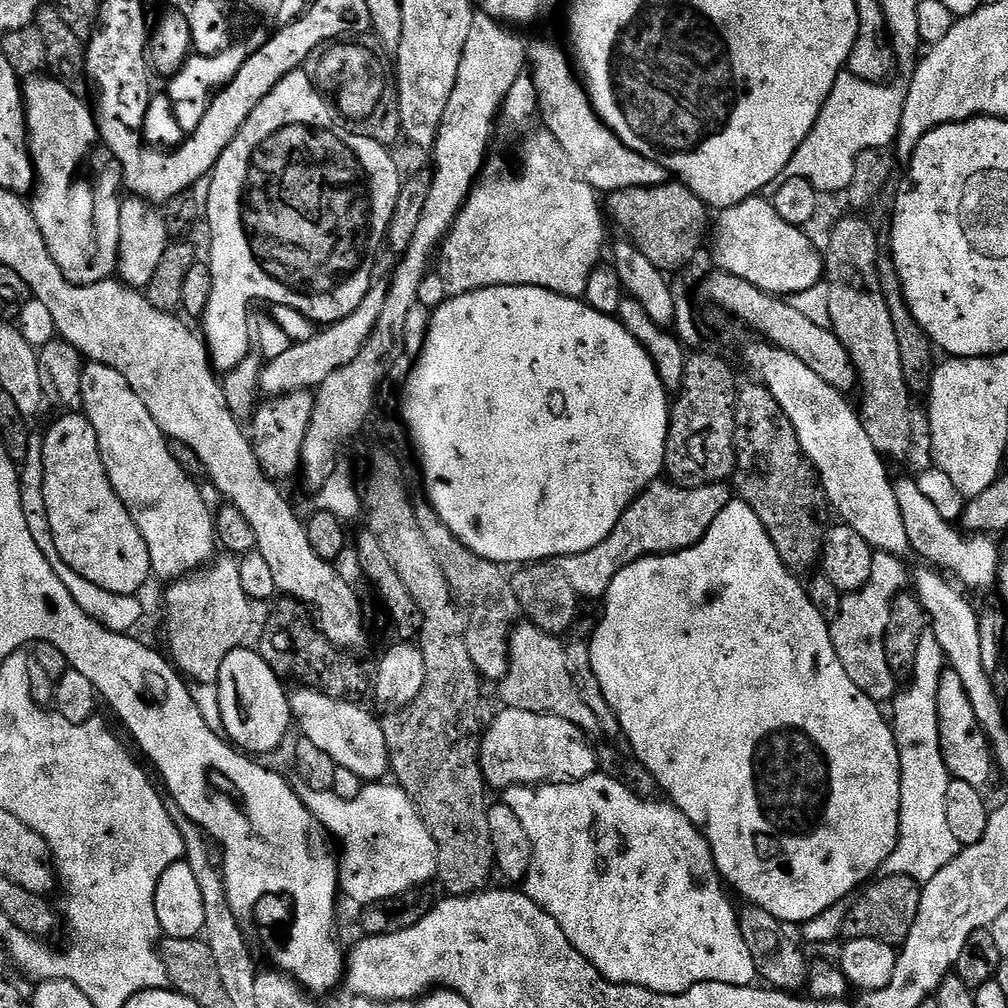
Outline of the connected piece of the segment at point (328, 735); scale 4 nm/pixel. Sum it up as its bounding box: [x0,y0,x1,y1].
[289,686,384,782]

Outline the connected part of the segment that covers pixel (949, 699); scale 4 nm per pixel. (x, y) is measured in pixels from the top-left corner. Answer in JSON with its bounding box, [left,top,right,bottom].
[937,670,994,790]

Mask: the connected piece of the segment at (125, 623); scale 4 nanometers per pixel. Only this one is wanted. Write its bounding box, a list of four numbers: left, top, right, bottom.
[20,427,144,633]

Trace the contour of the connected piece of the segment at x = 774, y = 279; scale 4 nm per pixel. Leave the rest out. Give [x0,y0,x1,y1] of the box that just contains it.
[712,196,824,296]

